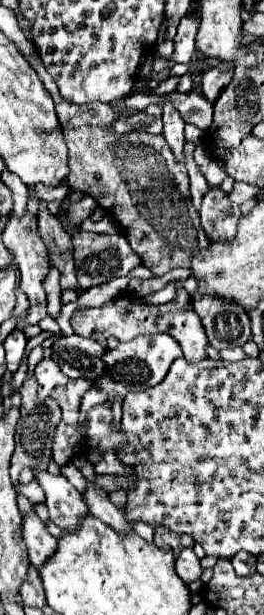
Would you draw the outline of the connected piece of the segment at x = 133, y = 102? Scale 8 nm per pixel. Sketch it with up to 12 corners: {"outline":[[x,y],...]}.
{"outline":[[146,92],[130,94],[126,106],[146,110],[148,104],[164,104],[166,96],[152,96]]}

